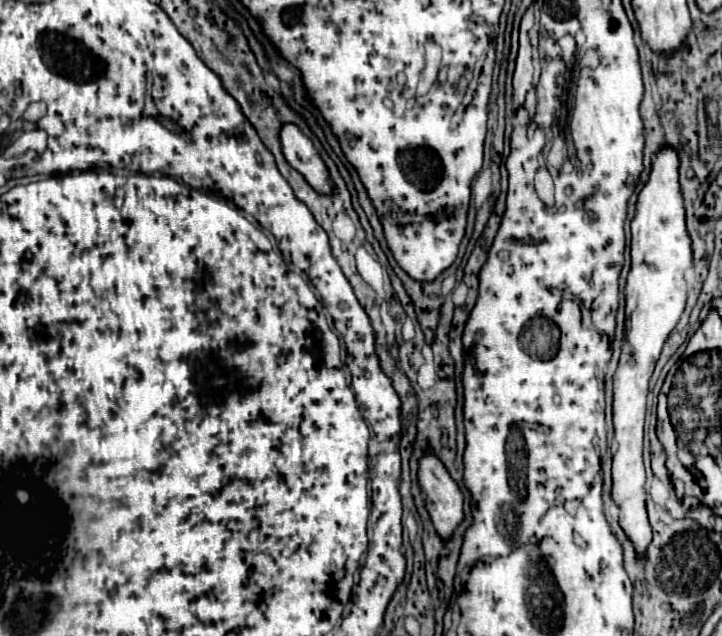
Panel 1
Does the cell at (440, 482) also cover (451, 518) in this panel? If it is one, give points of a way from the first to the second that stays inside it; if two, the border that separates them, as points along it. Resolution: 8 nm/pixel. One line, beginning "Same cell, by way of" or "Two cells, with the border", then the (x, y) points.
Same cell, by way of (451, 500)

